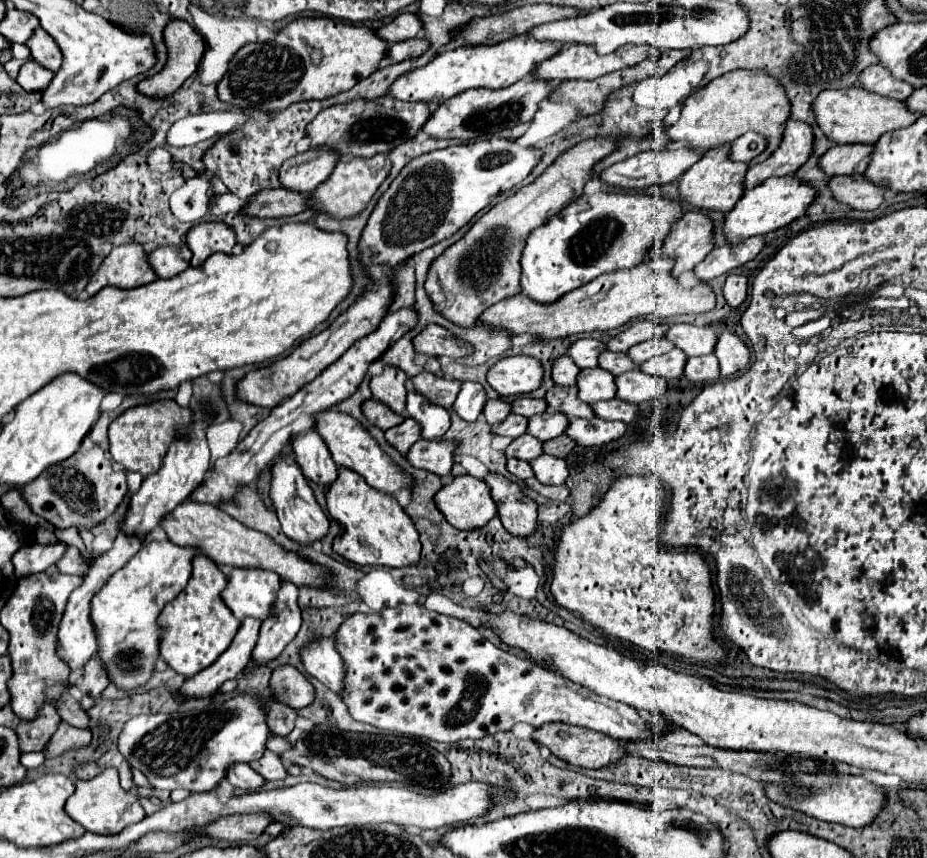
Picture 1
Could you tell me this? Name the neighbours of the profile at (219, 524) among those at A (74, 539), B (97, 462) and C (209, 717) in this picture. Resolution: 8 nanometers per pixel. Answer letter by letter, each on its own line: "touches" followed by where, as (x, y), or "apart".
A: apart
B: apart
C: apart

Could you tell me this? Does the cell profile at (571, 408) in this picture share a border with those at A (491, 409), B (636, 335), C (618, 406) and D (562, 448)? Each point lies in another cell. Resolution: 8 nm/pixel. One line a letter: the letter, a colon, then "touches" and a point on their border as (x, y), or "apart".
A: apart
B: apart
C: touches (592, 410)
D: apart

